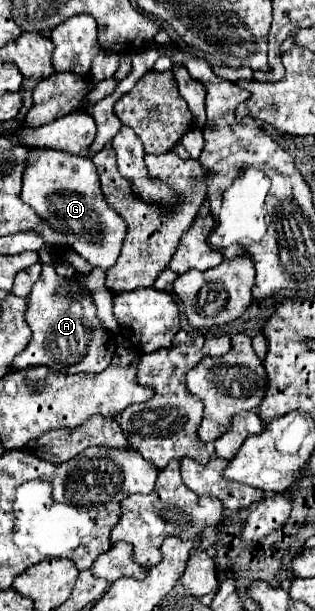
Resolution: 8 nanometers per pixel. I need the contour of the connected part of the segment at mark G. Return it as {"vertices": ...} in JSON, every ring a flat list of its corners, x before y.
{"vertices":[[37,149,37,153,31,151,29,165,23,175,21,201,31,205,39,217,51,221,57,229,65,229,69,247,85,257,93,267,107,271,117,263,127,225,105,201,91,157,59,153,53,149]]}

